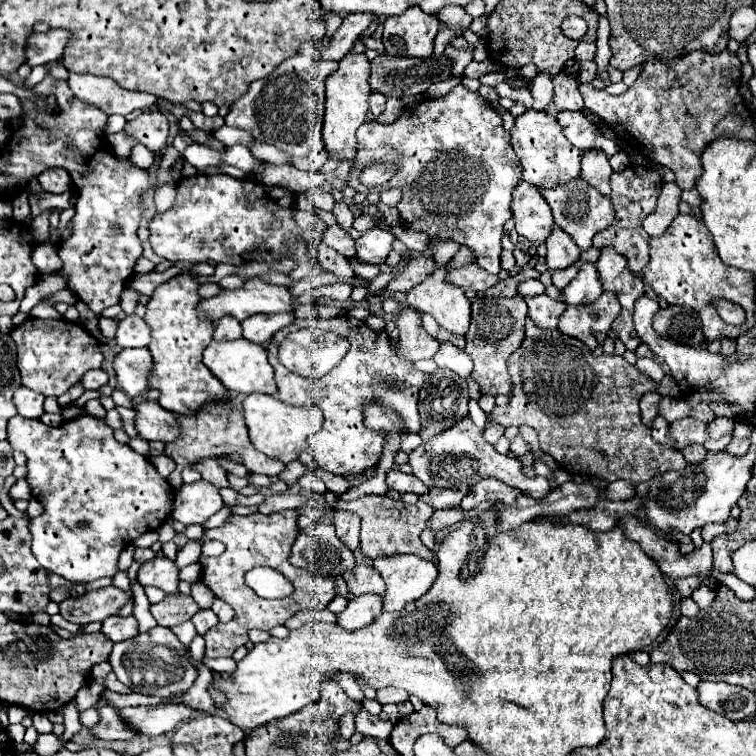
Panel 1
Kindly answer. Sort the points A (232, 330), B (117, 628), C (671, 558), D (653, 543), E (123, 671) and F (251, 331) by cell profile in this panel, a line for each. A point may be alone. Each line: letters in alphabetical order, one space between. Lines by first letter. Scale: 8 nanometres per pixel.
A
B
C D
E
F

